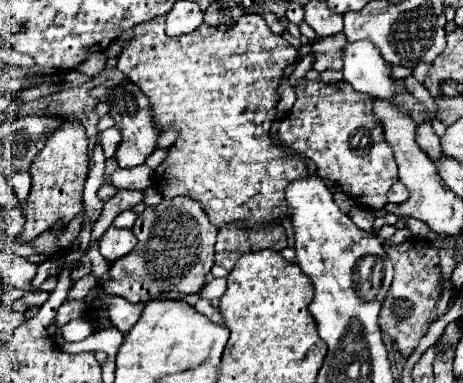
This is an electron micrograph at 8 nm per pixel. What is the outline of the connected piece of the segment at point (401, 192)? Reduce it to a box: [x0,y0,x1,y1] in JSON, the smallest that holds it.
[387,181,409,203]

